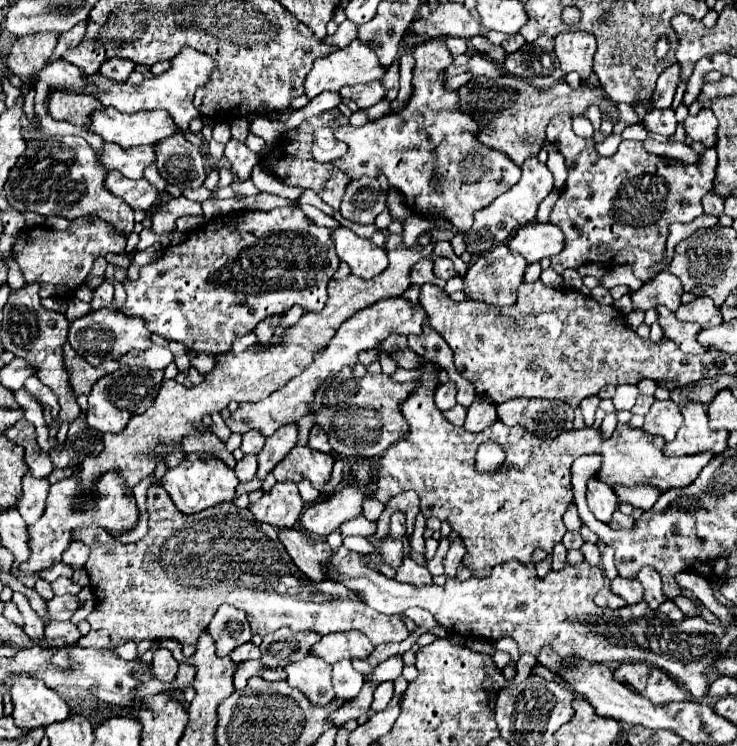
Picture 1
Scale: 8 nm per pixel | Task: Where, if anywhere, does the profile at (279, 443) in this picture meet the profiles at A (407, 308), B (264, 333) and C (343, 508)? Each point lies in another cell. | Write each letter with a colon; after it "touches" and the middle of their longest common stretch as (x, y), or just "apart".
A: touches (279, 428)
B: apart
C: apart

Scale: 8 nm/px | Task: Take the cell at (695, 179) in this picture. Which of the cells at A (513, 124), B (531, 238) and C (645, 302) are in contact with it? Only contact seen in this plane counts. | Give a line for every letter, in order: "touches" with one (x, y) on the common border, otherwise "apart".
A: touches (551, 118)
B: touches (563, 235)
C: touches (651, 280)

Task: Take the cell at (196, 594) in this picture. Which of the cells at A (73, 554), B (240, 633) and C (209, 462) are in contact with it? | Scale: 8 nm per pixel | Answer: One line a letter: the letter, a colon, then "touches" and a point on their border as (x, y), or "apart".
A: touches (84, 544)
B: touches (236, 608)
C: touches (183, 512)

